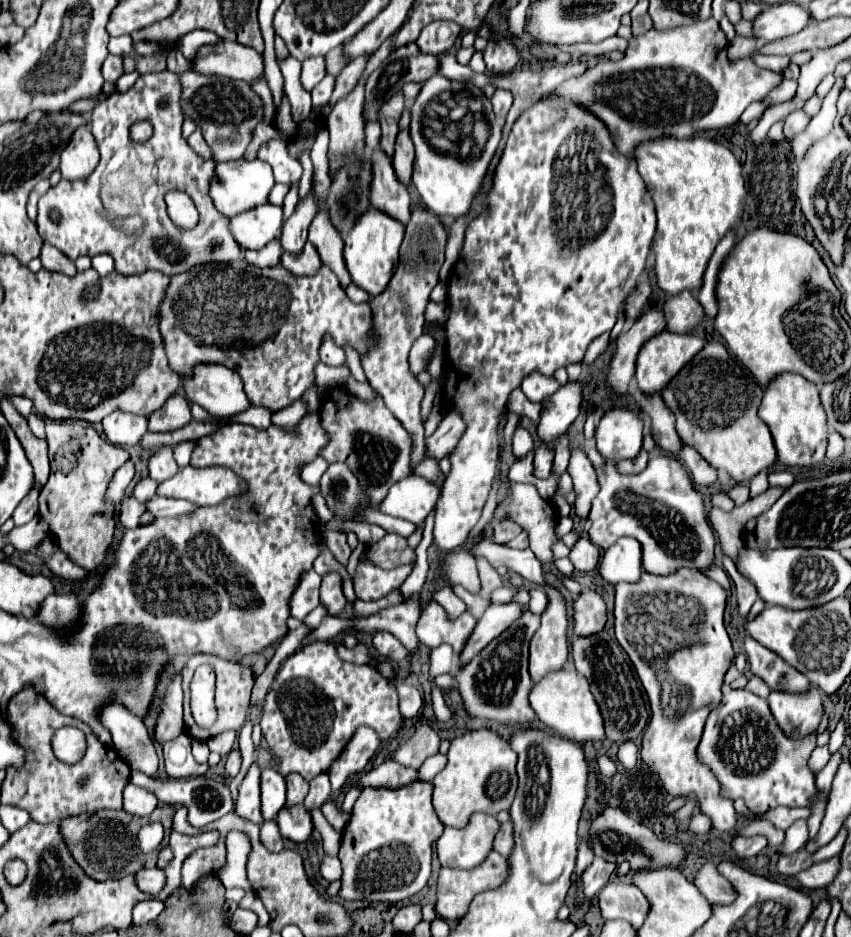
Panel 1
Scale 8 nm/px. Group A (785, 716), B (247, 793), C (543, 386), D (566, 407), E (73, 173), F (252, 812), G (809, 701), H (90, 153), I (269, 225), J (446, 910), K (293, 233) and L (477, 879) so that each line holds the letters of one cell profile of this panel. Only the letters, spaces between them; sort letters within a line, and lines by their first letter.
A G
B F
C
D
E H
I
J L
K

